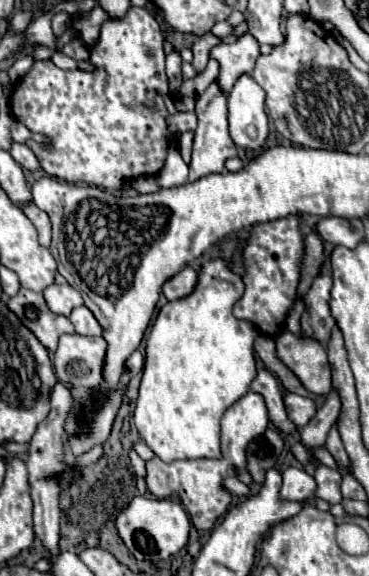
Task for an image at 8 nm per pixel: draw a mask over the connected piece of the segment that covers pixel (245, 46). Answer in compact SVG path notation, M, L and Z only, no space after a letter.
M247 31L243 33L235 43L231 45L217 45L211 49L211 57L219 61L221 73L219 73L219 85L225 93L233 87L235 79L243 73L251 73L255 67L259 51L259 41Z

